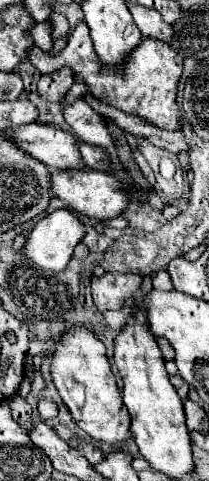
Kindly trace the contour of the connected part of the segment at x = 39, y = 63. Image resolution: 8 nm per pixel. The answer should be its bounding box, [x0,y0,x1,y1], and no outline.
[28,23,182,129]

